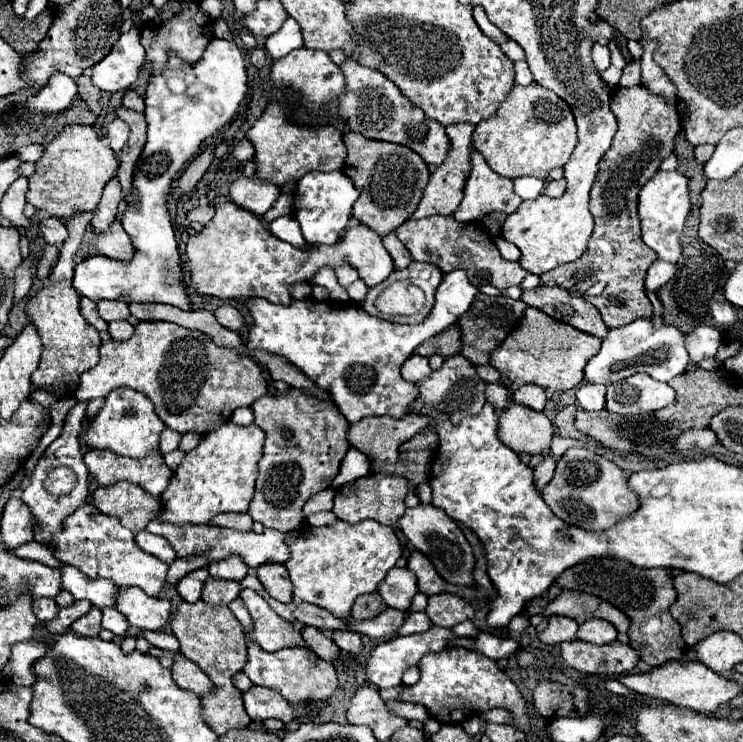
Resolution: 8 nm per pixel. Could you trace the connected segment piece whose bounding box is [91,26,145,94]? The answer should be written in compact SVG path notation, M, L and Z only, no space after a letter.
M131 28L121 34L113 50L93 68L91 82L103 92L119 92L129 90L137 80L139 70L145 62L145 50L139 42L139 28Z

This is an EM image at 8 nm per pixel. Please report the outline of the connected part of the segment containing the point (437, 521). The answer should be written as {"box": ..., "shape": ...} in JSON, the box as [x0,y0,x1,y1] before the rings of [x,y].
{"box":[399,504,473,586],"shape":[[[419,504],[415,508],[407,508],[405,514],[399,518],[399,528],[401,532],[407,536],[407,540],[413,544],[415,550],[419,550],[421,554],[425,554],[433,566],[437,568],[437,572],[449,582],[449,584],[459,584],[459,586],[469,586],[473,584],[473,550],[471,544],[467,542],[463,530],[459,528],[459,524],[447,516],[445,510],[435,508],[431,504]]]}

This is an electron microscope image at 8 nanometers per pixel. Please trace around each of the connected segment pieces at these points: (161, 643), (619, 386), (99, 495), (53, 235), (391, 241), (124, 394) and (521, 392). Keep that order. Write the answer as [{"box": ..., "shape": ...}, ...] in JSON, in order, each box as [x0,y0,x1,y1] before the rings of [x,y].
[{"box":[141,630,179,652],"shape":[[[163,630],[159,632],[141,632],[143,638],[155,646],[155,648],[161,648],[161,650],[171,650],[171,652],[179,652],[179,642],[173,634],[167,634]]]},{"box":[607,374,675,414],"shape":[[[633,374],[623,382],[607,386],[607,410],[615,414],[643,414],[661,410],[675,402],[675,390],[653,380],[649,374]]]},{"box":[93,482,161,532],"shape":[[[117,482],[111,488],[97,488],[93,492],[93,504],[99,512],[117,516],[131,532],[143,530],[161,510],[157,498],[151,498],[143,488],[129,482]]]},{"box":[39,218,67,244],"shape":[[[45,218],[39,222],[39,230],[45,238],[47,244],[57,244],[57,242],[65,242],[67,238],[67,228],[59,218]]]},{"box":[383,232,411,270],"shape":[[[395,232],[383,236],[383,246],[385,246],[385,250],[391,254],[391,258],[393,258],[397,270],[403,270],[403,268],[409,266],[411,254],[409,254],[409,250],[399,242],[399,238],[395,236]]]},{"box":[79,388,165,458],"shape":[[[117,388],[105,398],[105,406],[91,420],[91,424],[83,428],[79,440],[87,448],[103,448],[121,456],[143,458],[151,450],[157,450],[159,432],[163,428],[165,424],[159,420],[159,416],[153,410],[153,402],[145,394],[133,388]]]},{"box":[513,384,545,410],"shape":[[[525,384],[513,394],[513,400],[519,402],[519,404],[529,406],[533,410],[543,410],[543,406],[545,406],[545,390],[541,386],[535,386],[535,384]]]}]

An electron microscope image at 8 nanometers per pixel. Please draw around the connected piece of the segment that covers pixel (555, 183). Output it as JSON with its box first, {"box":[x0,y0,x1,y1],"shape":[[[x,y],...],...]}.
{"box":[545,178,565,198],"shape":[[[565,178],[561,180],[551,180],[545,184],[545,194],[551,196],[551,198],[557,198],[557,196],[563,196],[565,192]]]}

